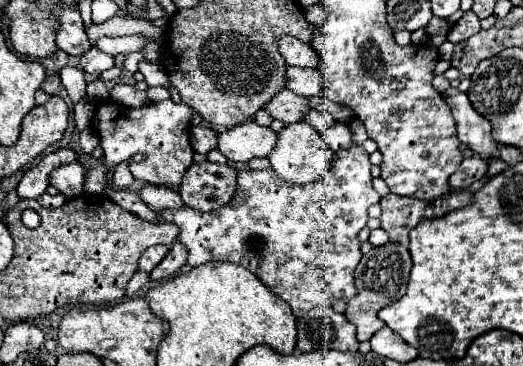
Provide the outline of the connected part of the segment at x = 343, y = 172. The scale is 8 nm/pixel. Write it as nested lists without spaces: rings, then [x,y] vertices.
[[[354,146],[348,154],[334,154],[330,170],[310,184],[284,182],[274,170],[240,170],[242,184],[228,206],[216,212],[200,212],[188,206],[176,210],[158,210],[158,218],[180,226],[178,240],[188,248],[188,264],[200,266],[204,262],[236,262],[252,270],[276,296],[290,304],[296,318],[304,316],[316,306],[330,306],[336,298],[350,300],[356,294],[354,268],[362,258],[358,232],[368,222],[368,208],[380,200],[372,188],[368,154]]]

